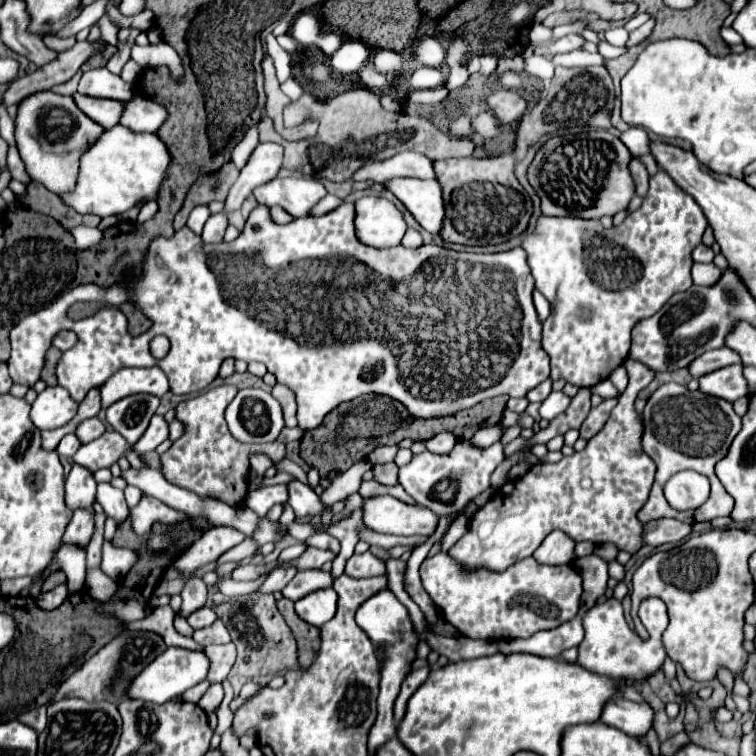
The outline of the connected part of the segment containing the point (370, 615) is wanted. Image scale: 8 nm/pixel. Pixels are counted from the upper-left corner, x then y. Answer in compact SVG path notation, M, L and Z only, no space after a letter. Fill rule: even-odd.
M389 590L377 592L371 600L367 600L367 604L361 604L361 608L357 612L357 626L369 636L369 640L381 650L381 656L383 656L381 692L379 692L379 698L377 698L377 712L379 714L377 714L377 722L371 728L371 736L369 736L369 752L375 752L375 748L379 748L379 744L383 744L383 742L387 742L389 738L395 736L393 702L399 694L403 678L411 672L411 664L417 658L419 636L413 628L413 622L409 618L407 608Z

